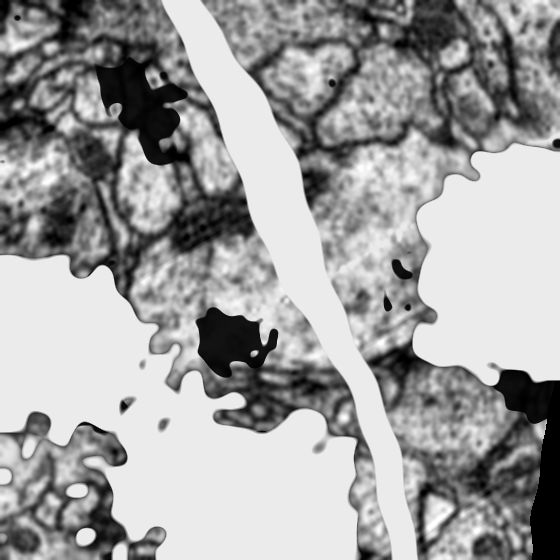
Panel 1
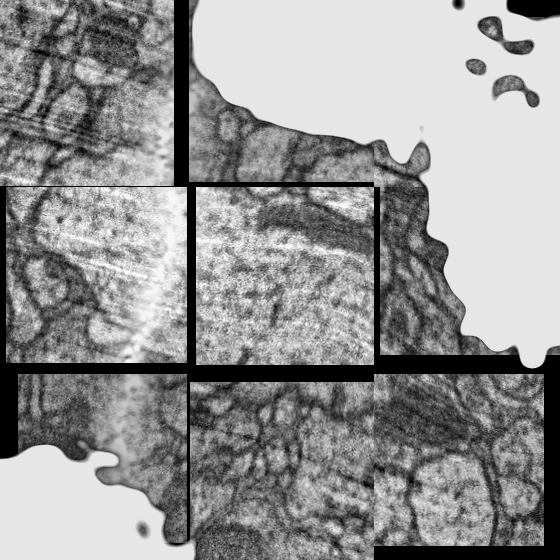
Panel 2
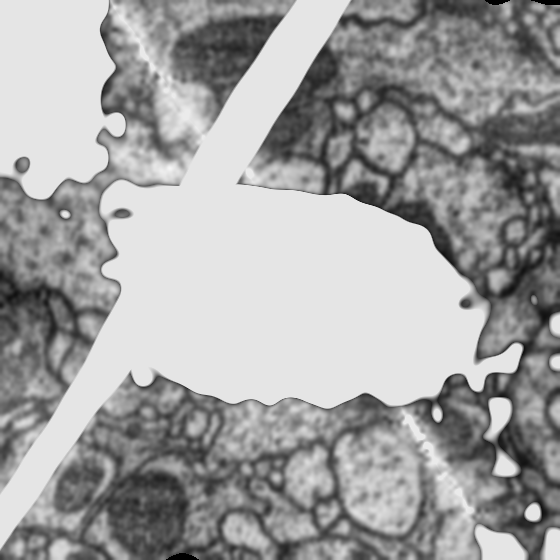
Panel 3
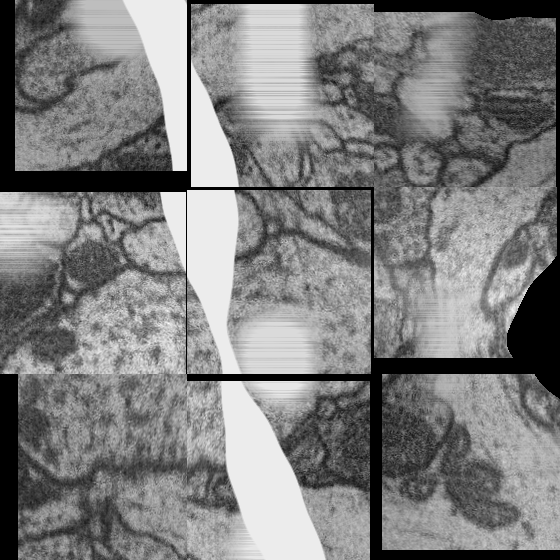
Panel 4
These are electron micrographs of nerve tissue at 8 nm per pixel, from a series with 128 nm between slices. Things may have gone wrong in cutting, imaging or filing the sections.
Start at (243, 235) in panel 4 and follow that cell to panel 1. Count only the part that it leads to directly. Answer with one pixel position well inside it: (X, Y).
(147, 186)

